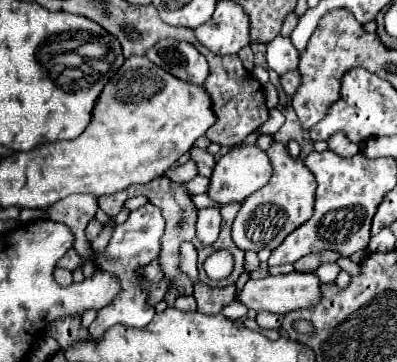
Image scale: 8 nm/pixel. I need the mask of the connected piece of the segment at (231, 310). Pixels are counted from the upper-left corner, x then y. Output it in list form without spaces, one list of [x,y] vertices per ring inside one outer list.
[[[230,303],[230,305],[226,305],[226,307],[222,309],[222,315],[228,317],[228,319],[232,319],[232,321],[244,317],[246,313],[248,313],[248,309],[246,309],[242,303]]]

